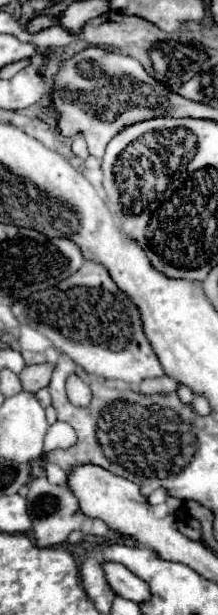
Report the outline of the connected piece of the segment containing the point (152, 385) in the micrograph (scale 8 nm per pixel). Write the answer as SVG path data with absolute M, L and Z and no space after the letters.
M159 376L159 378L145 378L137 390L141 394L161 394L161 392L169 392L169 390L177 390L177 382L169 376Z

